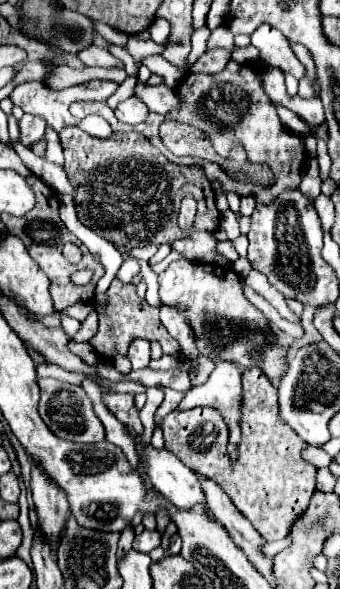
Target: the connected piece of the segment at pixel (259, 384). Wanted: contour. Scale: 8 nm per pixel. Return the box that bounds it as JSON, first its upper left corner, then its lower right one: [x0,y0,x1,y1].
[163,368,317,540]

